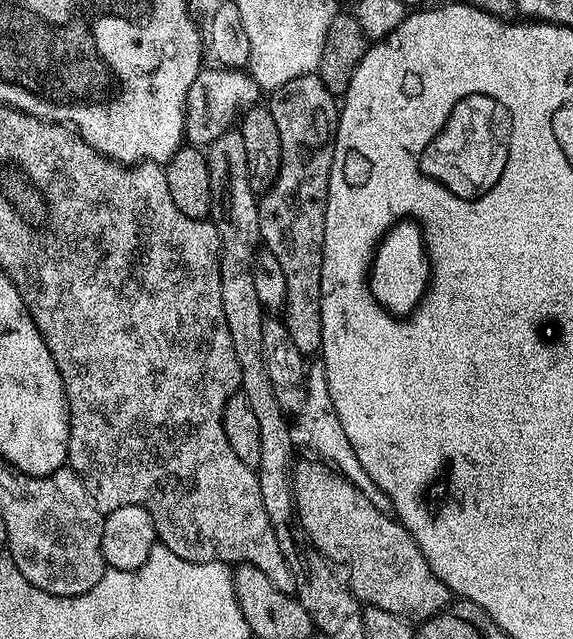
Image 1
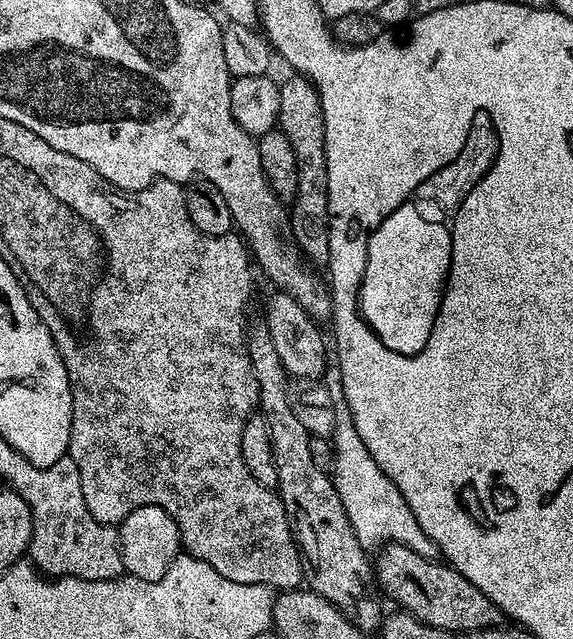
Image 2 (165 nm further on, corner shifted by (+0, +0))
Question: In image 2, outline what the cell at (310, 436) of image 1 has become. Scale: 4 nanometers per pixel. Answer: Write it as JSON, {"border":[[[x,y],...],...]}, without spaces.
{"border":[[[339,375],[330,376],[327,377],[328,396],[332,399],[330,408],[334,413],[330,443],[336,451],[332,456],[330,475],[338,498],[342,500],[342,510],[346,510],[346,518],[350,518],[358,542],[365,550],[376,550],[385,544],[401,544],[422,556],[435,557],[437,550],[434,542],[426,538],[422,526],[418,526],[418,520],[414,518],[410,506],[406,506],[406,498],[402,498],[398,486],[394,486],[394,482],[390,482],[386,474],[382,474],[374,458],[370,458],[370,452],[366,450],[362,438],[358,438],[358,430],[354,430]]]}

